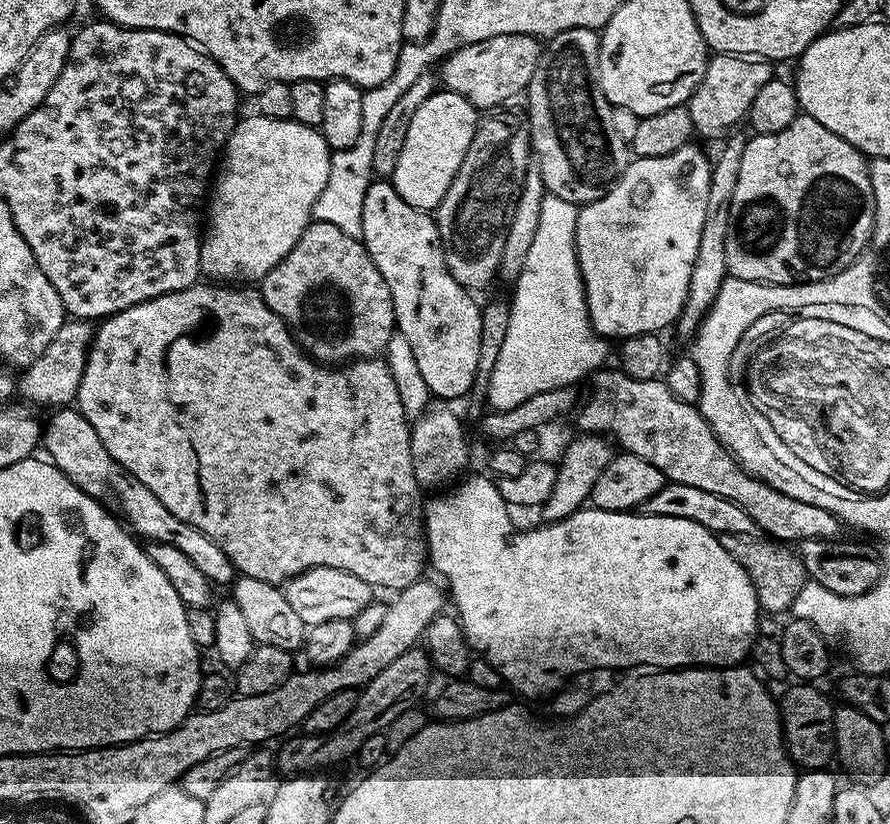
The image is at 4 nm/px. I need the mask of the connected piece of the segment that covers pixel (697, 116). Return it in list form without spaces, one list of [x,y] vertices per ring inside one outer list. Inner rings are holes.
[[[720,54],[709,63],[707,79],[716,80],[716,85],[708,92],[708,100],[704,100],[703,91],[696,91],[687,102],[688,113],[692,119],[693,129],[704,136],[720,136],[727,128],[735,126],[739,120],[747,117],[750,106],[754,102],[754,94],[766,86],[770,79],[769,65],[764,62],[753,62],[731,54]]]

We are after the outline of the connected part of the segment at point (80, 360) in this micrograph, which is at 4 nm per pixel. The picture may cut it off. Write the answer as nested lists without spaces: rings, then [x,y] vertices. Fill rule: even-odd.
[[[75,318],[65,319],[64,325],[58,330],[58,334],[54,334],[54,338],[50,342],[50,346],[46,346],[46,350],[42,350],[42,354],[28,368],[23,369],[21,378],[18,380],[18,392],[25,396],[32,404],[60,404],[56,406],[68,406],[75,401],[76,391],[82,380],[84,373],[84,362],[86,353],[91,345],[94,328],[89,321],[77,320]]]

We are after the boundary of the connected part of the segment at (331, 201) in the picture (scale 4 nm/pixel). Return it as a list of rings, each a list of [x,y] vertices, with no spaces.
[[[428,38],[423,42],[405,43],[398,54],[398,62],[394,66],[394,74],[382,82],[382,86],[365,91],[362,98],[362,130],[358,142],[349,148],[341,148],[332,152],[330,174],[326,178],[326,186],[322,186],[322,194],[312,207],[311,219],[326,222],[330,226],[338,226],[342,234],[362,237],[362,202],[366,202],[366,190],[374,182],[372,163],[374,162],[374,142],[379,127],[385,121],[386,114],[393,109],[395,102],[409,90],[418,78],[427,73],[436,60],[435,39]]]

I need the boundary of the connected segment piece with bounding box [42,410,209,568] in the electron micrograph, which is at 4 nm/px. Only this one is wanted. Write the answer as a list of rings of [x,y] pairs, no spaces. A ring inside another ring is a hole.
[[[60,410],[42,432],[43,447],[48,447],[46,453],[47,459],[55,464],[65,481],[69,485],[75,486],[79,491],[87,496],[103,497],[103,492],[109,488],[116,495],[116,500],[120,503],[120,508],[124,511],[123,519],[127,527],[131,529],[137,537],[153,544],[165,544],[166,546],[175,546],[182,550],[194,566],[204,568],[204,544],[209,543],[208,536],[198,530],[198,526],[190,526],[190,522],[182,522],[166,506],[162,506],[162,498],[154,494],[142,482],[138,482],[135,476],[129,476],[123,468],[117,464],[115,458],[106,450],[102,438],[90,426],[86,417],[80,415],[76,410]],[[72,411],[72,412],[68,412]],[[128,519],[128,520],[127,520]],[[145,536],[145,537],[144,537]]]

